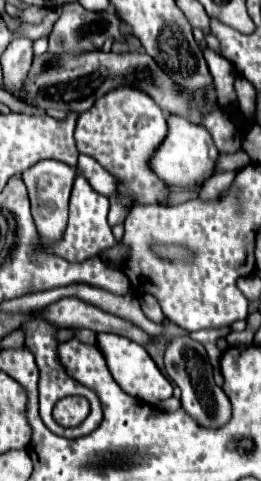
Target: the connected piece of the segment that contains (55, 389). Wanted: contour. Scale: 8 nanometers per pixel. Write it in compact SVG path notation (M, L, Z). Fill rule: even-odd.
M36 310L36 312L30 314L30 320L26 320L26 322L20 326L20 330L22 330L24 336L26 336L24 346L34 354L36 364L38 364L38 368L40 368L40 416L44 418L44 424L46 424L54 434L66 436L66 438L86 436L86 434L90 434L92 430L96 430L103 419L100 398L94 394L92 388L88 388L88 386L76 382L72 376L66 374L66 368L62 366L62 362L60 362L60 358L58 358L58 344L60 344L60 342L58 342L58 338L56 338L56 334L58 334L60 328L54 326L54 324L50 324L50 322L40 314L40 310ZM66 396L86 396L86 398L90 400L90 414L88 414L88 418L86 418L82 424L78 424L76 428L58 426L56 420L54 420L54 416L52 416L54 404L56 404L60 398L66 398Z

